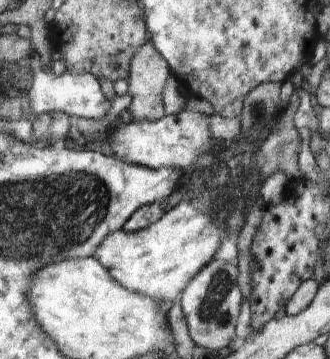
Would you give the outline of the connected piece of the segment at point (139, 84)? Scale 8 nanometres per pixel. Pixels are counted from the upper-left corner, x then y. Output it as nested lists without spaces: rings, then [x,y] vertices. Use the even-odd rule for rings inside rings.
[[[150,41],[137,51],[132,59],[131,74],[128,80],[128,93],[132,97],[128,111],[132,115],[132,121],[137,121],[137,123],[157,122],[165,117],[162,93],[167,78],[172,74],[173,72],[169,68],[168,61],[160,55],[160,52],[157,51]]]

